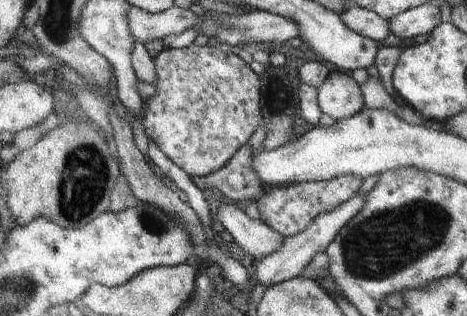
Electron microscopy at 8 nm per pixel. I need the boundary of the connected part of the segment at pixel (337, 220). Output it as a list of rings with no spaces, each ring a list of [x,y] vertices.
[[[368,193],[358,194],[354,196],[352,200],[348,200],[346,204],[338,206],[336,210],[320,214],[320,216],[312,222],[312,226],[310,226],[308,230],[304,230],[302,234],[296,234],[296,236],[292,236],[292,238],[285,238],[282,248],[280,248],[276,254],[272,254],[272,256],[268,256],[268,258],[263,258],[253,265],[252,284],[260,284],[266,286],[267,289],[270,288],[270,286],[276,286],[276,284],[305,274],[308,263],[314,260],[316,254],[322,254],[322,252],[326,251],[330,243],[336,240],[336,237],[340,234],[340,230],[342,230],[352,218],[358,216],[358,214],[364,210],[364,206],[368,204],[367,194]]]

